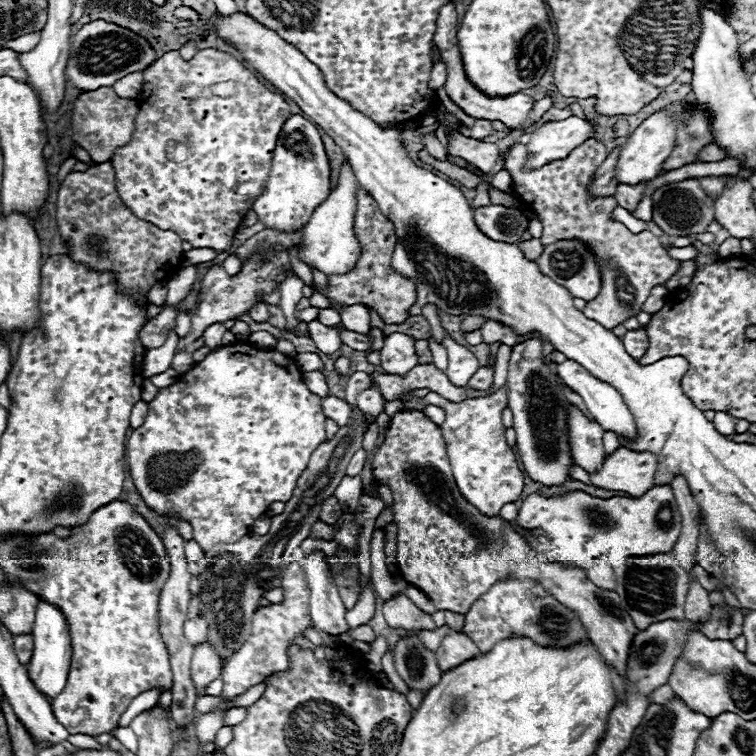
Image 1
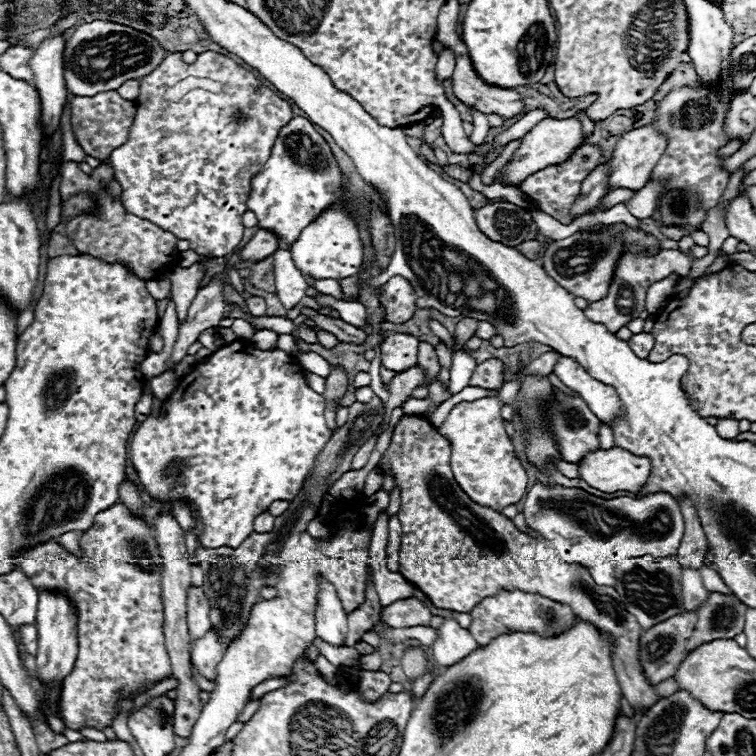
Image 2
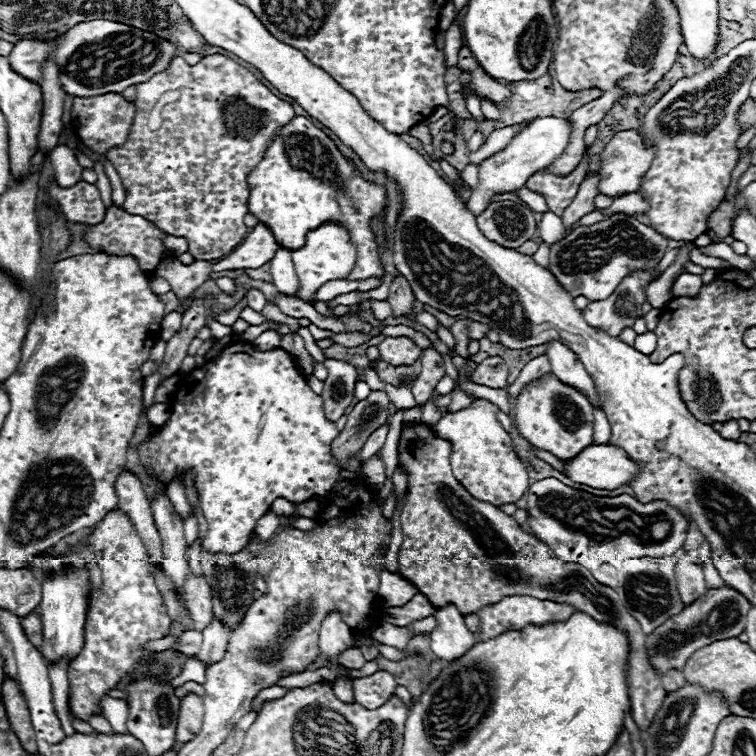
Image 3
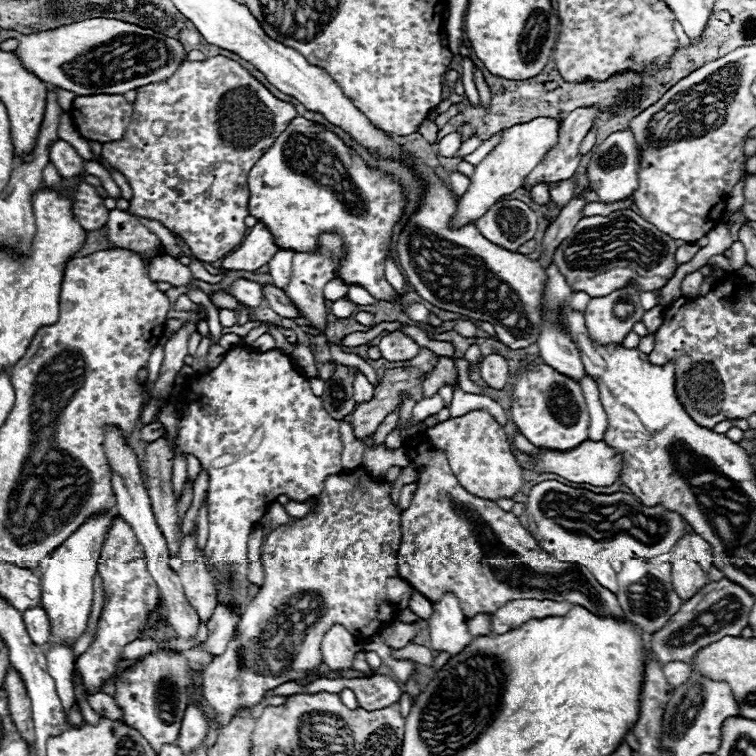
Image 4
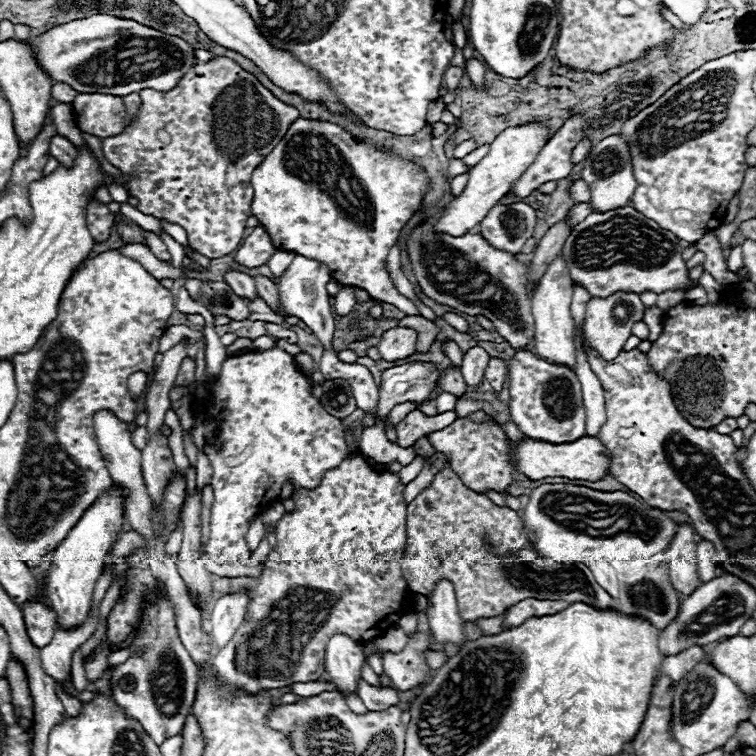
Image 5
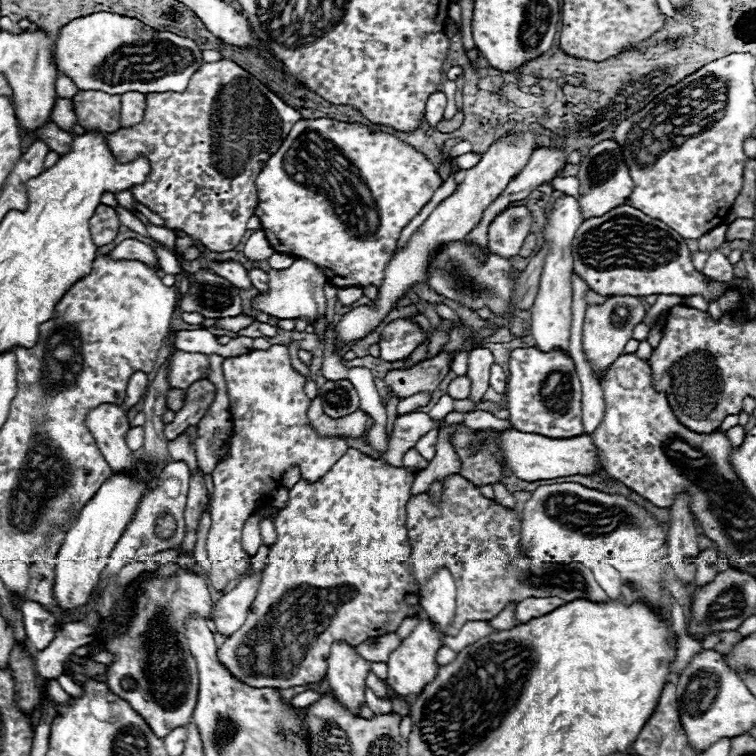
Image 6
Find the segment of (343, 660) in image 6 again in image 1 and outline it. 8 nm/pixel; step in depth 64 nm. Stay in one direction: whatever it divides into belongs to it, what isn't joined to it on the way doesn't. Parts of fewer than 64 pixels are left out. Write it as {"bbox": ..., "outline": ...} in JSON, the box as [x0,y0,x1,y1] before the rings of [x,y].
{"bbox":[302,552,348,634],"outline":[[[314,552],[314,554],[304,554],[304,560],[302,560],[302,570],[304,570],[304,578],[306,578],[306,584],[310,588],[310,616],[312,616],[312,622],[316,624],[318,630],[326,632],[326,634],[342,634],[348,630],[348,624],[346,624],[346,608],[340,600],[340,594],[338,594],[338,588],[334,584],[334,578],[330,574],[330,568],[328,568],[328,562],[324,558],[322,552]]]}

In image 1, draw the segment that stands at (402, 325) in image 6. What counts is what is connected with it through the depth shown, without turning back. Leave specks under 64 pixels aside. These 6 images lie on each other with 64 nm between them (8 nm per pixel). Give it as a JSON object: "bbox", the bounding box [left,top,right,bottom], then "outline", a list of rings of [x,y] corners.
{"bbox":[380,332,418,376],"outline":[[[394,332],[384,338],[380,356],[382,356],[382,370],[386,374],[406,376],[414,366],[418,366],[414,338],[400,332]]]}

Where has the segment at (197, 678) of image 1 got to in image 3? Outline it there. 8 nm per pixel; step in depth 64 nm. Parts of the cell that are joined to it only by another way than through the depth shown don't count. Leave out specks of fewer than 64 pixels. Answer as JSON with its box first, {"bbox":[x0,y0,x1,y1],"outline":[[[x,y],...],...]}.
{"bbox":[196,620,230,668],"outline":[[[212,620],[204,632],[202,632],[202,646],[200,646],[200,652],[196,654],[198,660],[204,664],[204,668],[210,668],[212,664],[216,664],[216,660],[222,660],[224,658],[224,652],[226,652],[226,644],[230,640],[230,630]]]}

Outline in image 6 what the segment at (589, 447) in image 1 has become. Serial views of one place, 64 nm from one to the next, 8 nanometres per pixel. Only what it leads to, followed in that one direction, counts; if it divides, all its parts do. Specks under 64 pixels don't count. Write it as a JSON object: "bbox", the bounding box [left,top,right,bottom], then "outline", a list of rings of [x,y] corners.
{"bbox":[508,348,582,440],"outline":[[[518,348],[508,362],[508,412],[516,430],[548,436],[552,440],[582,436],[582,388],[574,362],[564,352]]]}

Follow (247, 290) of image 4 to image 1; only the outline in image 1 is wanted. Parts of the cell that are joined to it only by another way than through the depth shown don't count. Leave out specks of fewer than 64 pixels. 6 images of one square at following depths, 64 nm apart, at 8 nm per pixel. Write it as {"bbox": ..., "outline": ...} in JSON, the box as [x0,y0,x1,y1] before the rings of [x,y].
{"bbox":[250,302,268,322],"outline":[[[256,302],[256,308],[250,308],[250,318],[254,320],[254,322],[268,322],[268,306],[264,304],[264,302]]]}

